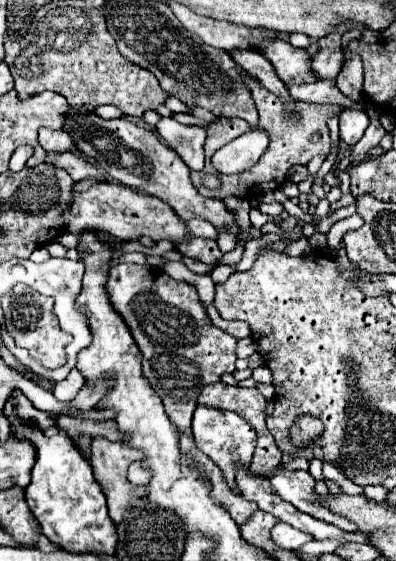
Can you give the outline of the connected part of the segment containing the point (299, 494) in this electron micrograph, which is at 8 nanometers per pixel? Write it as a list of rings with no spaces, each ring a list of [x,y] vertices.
[[[277,468],[275,476],[269,478],[273,490],[287,502],[291,502],[297,510],[337,526],[343,532],[353,532],[357,530],[357,526],[353,522],[349,522],[347,518],[343,518],[341,514],[335,514],[333,510],[329,510],[325,504],[319,502],[317,492],[315,492],[315,478],[309,472],[287,472]]]

